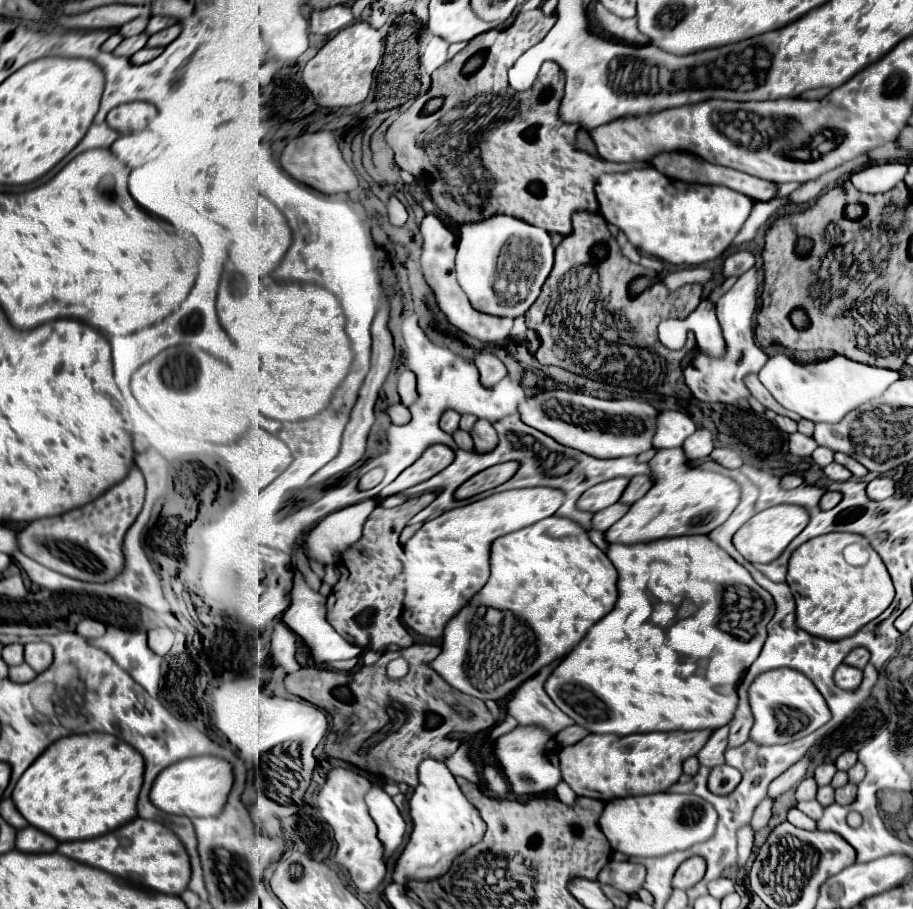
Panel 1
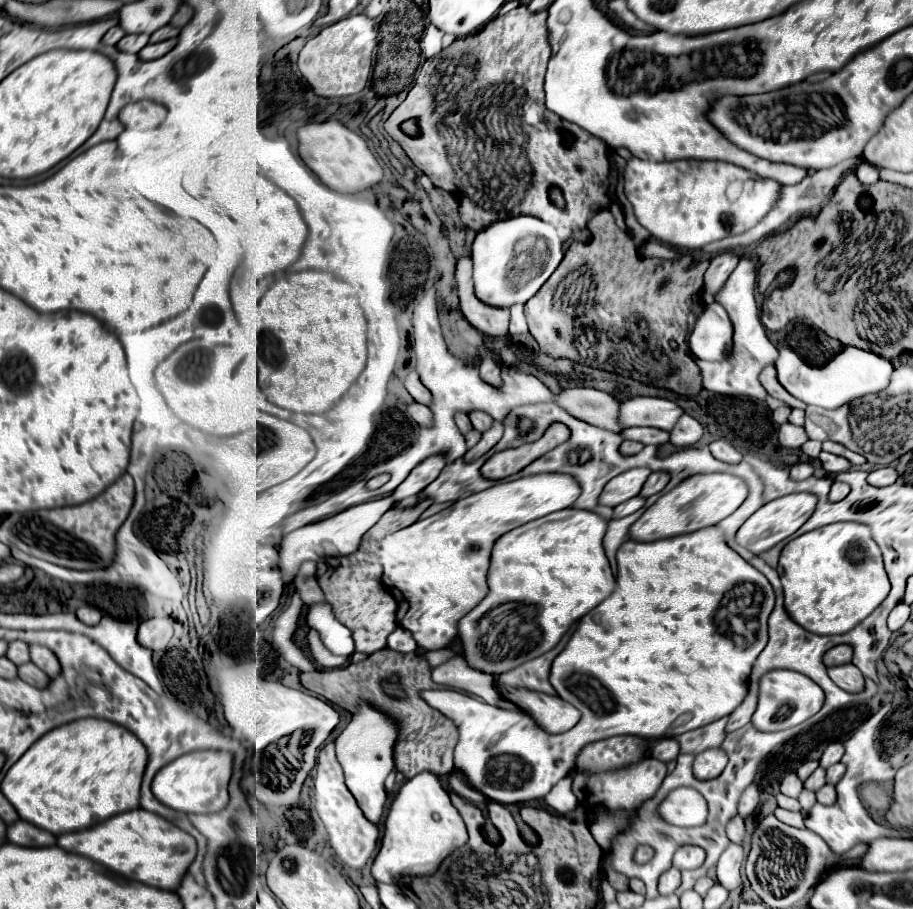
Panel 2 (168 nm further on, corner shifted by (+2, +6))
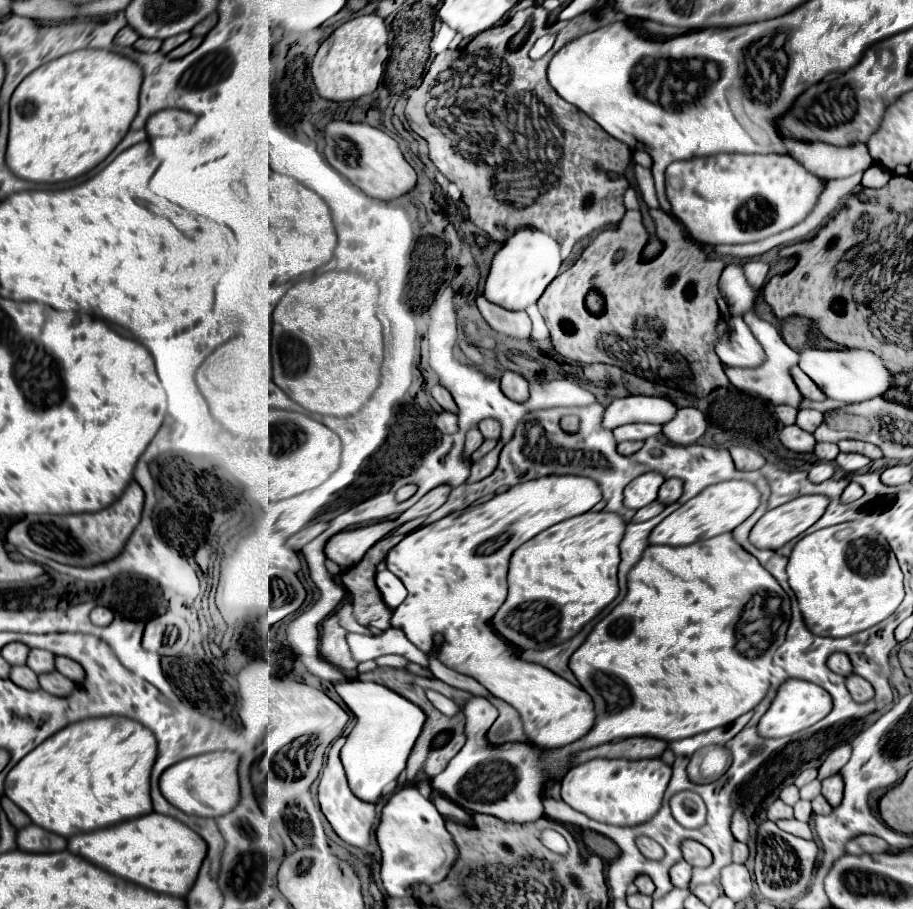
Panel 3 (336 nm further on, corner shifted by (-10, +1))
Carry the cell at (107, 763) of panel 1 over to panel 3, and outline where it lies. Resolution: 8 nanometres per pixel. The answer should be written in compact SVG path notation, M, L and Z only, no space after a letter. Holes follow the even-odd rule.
M118 716L80 720L56 732L56 736L50 736L48 740L44 740L44 744L36 746L28 756L24 756L8 772L4 792L14 804L18 804L30 816L34 824L64 838L70 838L74 834L94 832L152 812L150 772L154 760L156 738L142 724Z

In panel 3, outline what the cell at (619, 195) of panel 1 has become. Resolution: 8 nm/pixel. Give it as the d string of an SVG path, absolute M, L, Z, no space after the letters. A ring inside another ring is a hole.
M716 154L708 158L692 158L670 164L666 168L666 198L670 202L670 214L686 228L686 232L700 244L746 244L764 240L794 224L802 222L814 208L824 180L808 174L788 154Z

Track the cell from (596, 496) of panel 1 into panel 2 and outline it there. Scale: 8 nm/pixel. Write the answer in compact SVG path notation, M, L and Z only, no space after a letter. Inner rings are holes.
M630 469L630 471L620 473L604 487L604 491L600 495L600 503L616 507L616 505L624 503L626 499L636 497L640 493L640 487L648 479L648 475L650 475L648 469Z

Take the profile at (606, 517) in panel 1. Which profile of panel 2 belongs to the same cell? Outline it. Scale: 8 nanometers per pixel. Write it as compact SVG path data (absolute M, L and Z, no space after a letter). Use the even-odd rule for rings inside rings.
M632 497L632 499L624 501L624 503L620 503L618 507L614 507L614 517L632 515L632 513L636 513L638 509L642 509L644 503L646 503L646 499L636 499L636 497Z

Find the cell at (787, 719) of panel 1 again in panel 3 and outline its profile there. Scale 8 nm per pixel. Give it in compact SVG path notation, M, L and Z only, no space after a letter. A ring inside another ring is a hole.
M792 678L792 680L786 680L778 688L778 694L776 694L772 706L760 718L758 734L764 738L782 738L782 736L796 734L796 732L806 730L812 724L820 722L822 718L826 718L830 714L830 710L832 710L832 696L828 696L828 692L824 692L824 688L820 688L816 684L808 684L806 680Z

